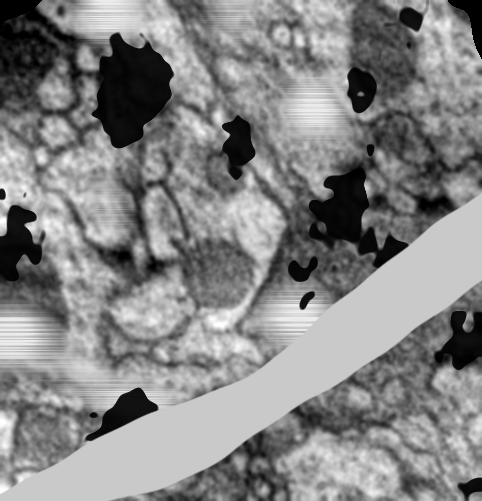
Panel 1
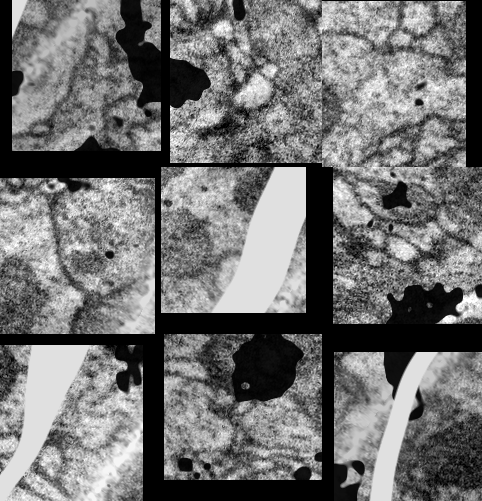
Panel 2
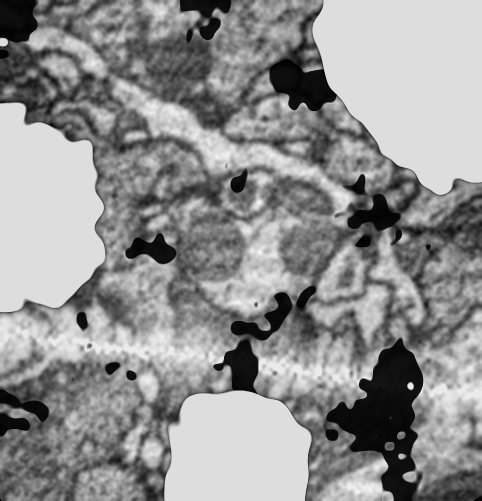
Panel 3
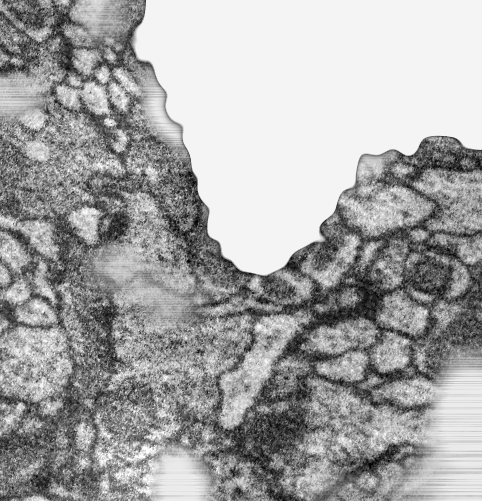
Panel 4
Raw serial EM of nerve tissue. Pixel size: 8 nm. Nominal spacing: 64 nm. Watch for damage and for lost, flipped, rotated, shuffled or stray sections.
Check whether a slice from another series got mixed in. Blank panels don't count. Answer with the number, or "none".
none

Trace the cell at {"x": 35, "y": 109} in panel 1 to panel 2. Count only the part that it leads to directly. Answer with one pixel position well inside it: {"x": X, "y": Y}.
{"x": 434, "y": 44}

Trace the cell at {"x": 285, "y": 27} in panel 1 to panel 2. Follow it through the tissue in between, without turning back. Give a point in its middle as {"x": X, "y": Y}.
{"x": 50, "y": 461}

